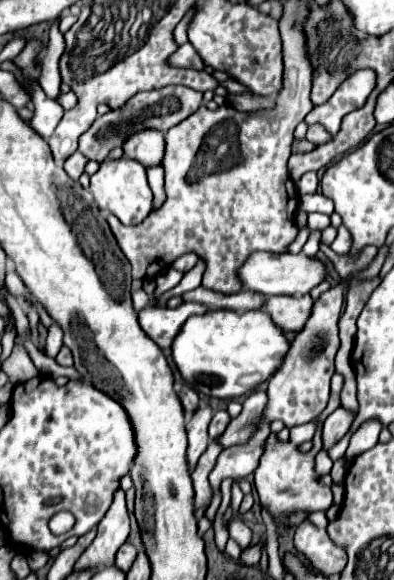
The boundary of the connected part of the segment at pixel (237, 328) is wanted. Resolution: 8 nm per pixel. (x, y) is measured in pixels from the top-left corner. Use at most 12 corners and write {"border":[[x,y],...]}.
{"border":[[210,310],[172,344],[184,382],[238,398],[282,366],[266,310]]}

